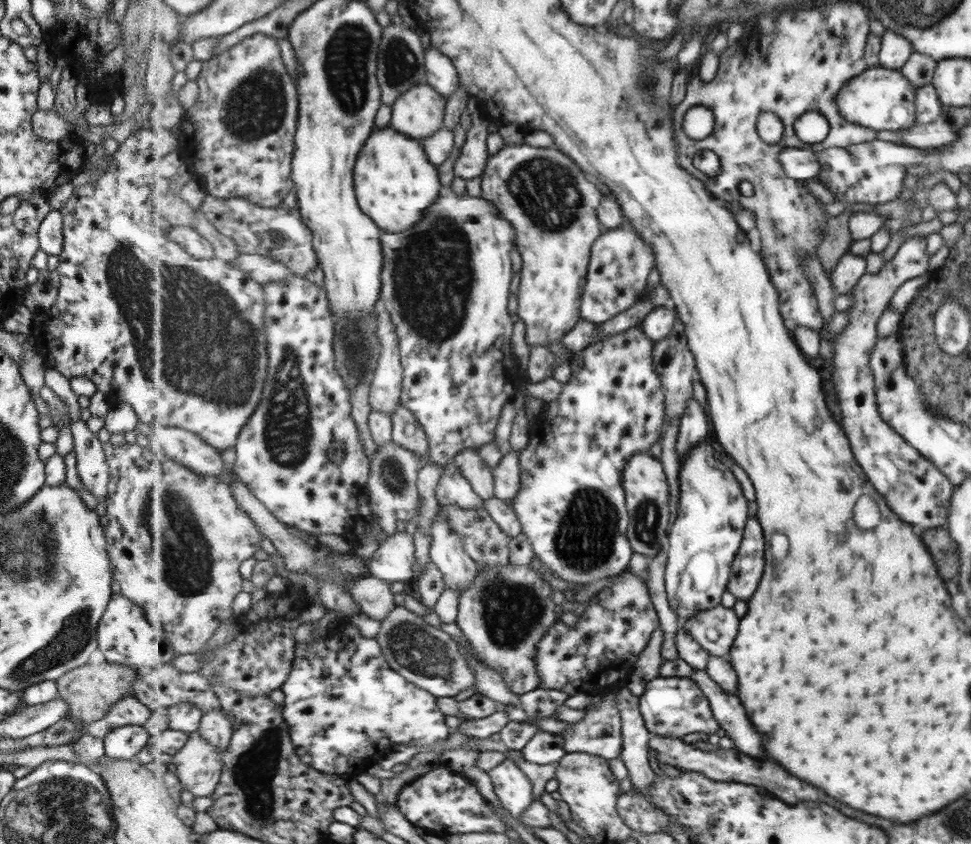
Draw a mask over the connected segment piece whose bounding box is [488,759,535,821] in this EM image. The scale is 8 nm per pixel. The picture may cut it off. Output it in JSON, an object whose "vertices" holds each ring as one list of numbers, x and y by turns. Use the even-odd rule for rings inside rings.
{"vertices":[[505,759,488,773,502,806,511,811,513,817,522,821,523,814,535,802,533,784,527,774,510,759]]}

